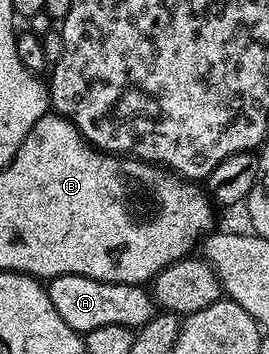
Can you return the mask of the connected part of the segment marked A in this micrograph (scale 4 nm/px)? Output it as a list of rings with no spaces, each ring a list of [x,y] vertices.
[[[59,275],[46,284],[53,309],[61,313],[61,321],[74,331],[86,333],[101,329],[101,325],[125,325],[138,329],[157,313],[157,304],[148,288],[130,283],[102,283],[80,275]]]

